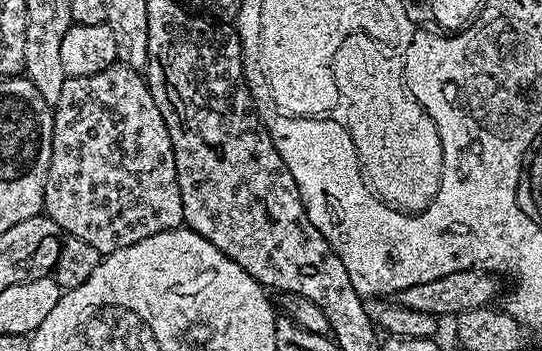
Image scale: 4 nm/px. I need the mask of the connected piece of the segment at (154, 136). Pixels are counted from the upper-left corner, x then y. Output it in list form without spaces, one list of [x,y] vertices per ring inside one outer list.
[[[117,62],[98,74],[69,76],[65,79],[62,94],[54,105],[52,114],[52,153],[50,170],[46,174],[44,187],[44,212],[56,223],[61,233],[82,238],[82,242],[90,242],[90,246],[94,246],[94,250],[102,254],[117,252],[126,246],[134,246],[134,242],[142,242],[142,238],[150,238],[159,232],[169,232],[184,224],[184,207],[182,194],[178,190],[178,174],[174,162],[174,146],[170,142],[170,130],[166,130],[162,110],[158,110],[158,102],[154,102],[154,94],[150,94],[147,79],[137,69],[128,68]]]

